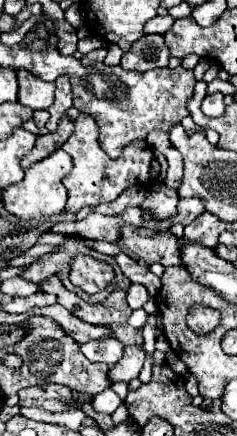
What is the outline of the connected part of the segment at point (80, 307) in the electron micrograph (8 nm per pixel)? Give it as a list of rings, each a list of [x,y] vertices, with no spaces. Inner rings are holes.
[[[49,276],[41,284],[43,292],[51,292],[57,296],[57,304],[65,306],[69,312],[73,312],[77,318],[89,322],[89,324],[111,324],[126,322],[132,310],[126,300],[125,290],[113,290],[103,302],[99,304],[87,304],[77,294],[69,292],[57,276]]]

